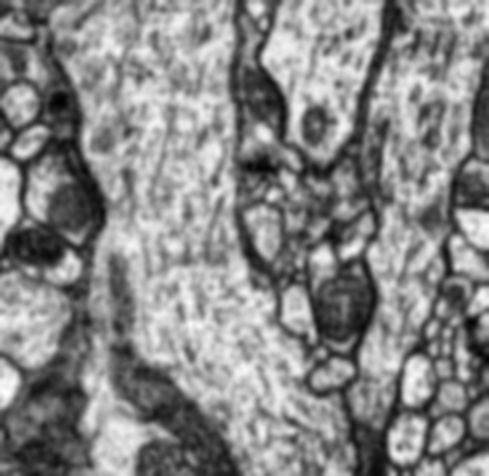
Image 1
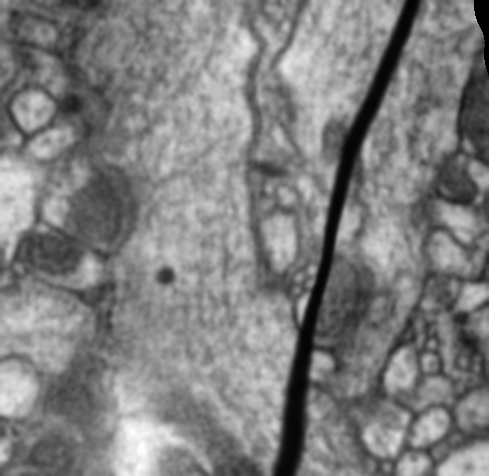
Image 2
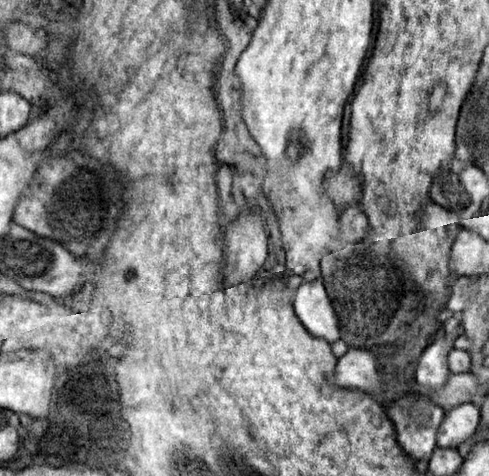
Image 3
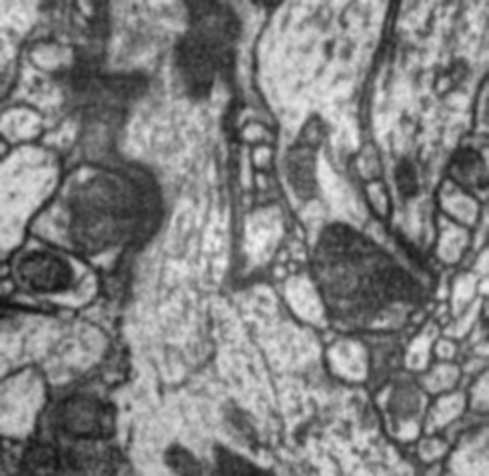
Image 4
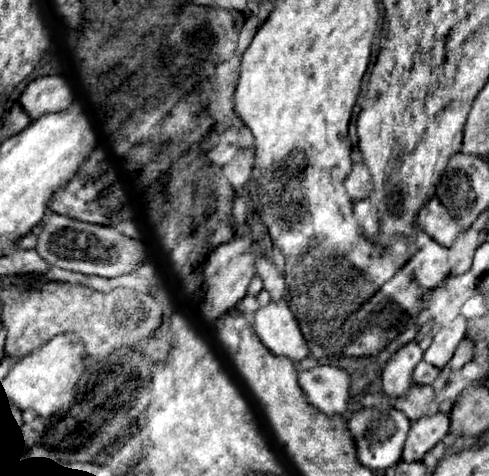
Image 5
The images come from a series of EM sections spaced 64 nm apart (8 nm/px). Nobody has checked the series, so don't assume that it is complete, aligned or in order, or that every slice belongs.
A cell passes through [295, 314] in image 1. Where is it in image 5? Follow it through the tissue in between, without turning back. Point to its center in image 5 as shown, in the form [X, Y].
[279, 332]

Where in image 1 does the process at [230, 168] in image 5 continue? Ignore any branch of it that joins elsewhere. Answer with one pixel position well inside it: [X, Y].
[275, 195]

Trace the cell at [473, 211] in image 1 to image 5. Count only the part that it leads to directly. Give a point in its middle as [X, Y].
[432, 219]

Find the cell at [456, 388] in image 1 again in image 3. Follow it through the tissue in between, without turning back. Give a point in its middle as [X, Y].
[461, 388]

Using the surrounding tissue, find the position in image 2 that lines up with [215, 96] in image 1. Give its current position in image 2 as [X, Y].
[230, 101]

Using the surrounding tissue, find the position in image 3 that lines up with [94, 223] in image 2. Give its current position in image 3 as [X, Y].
[64, 224]

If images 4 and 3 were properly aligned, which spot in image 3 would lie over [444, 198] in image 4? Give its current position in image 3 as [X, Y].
[424, 220]

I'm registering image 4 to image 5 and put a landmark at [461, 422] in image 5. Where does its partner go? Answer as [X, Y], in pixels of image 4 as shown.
[479, 397]

